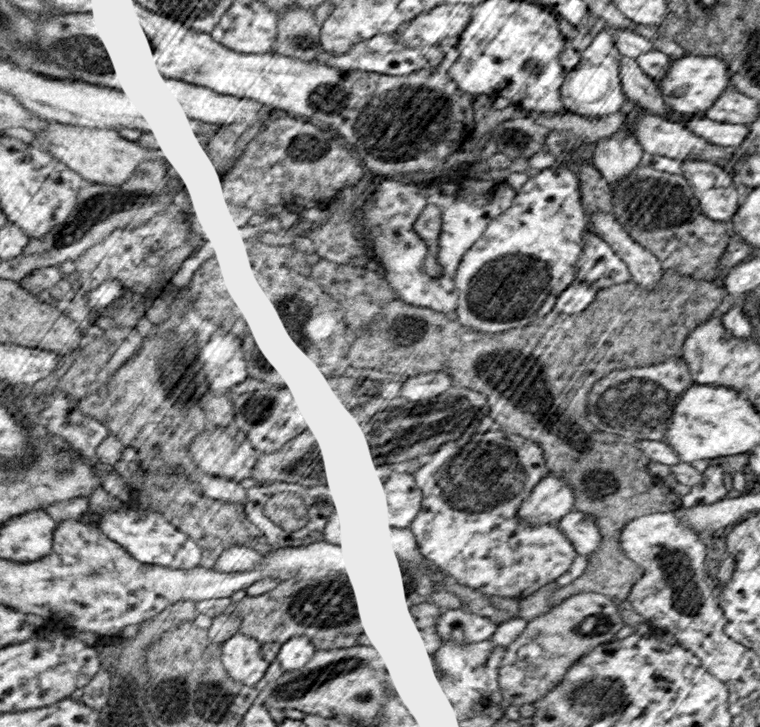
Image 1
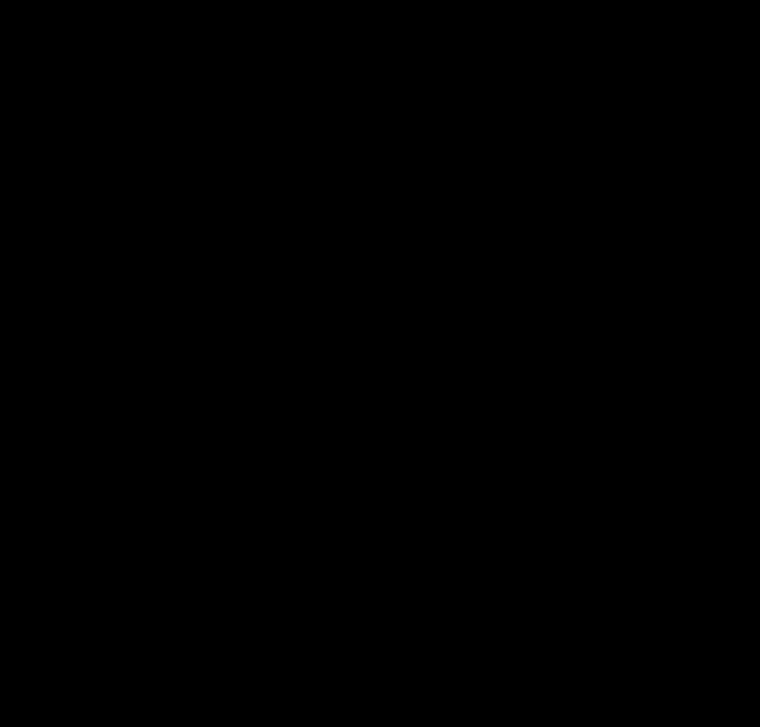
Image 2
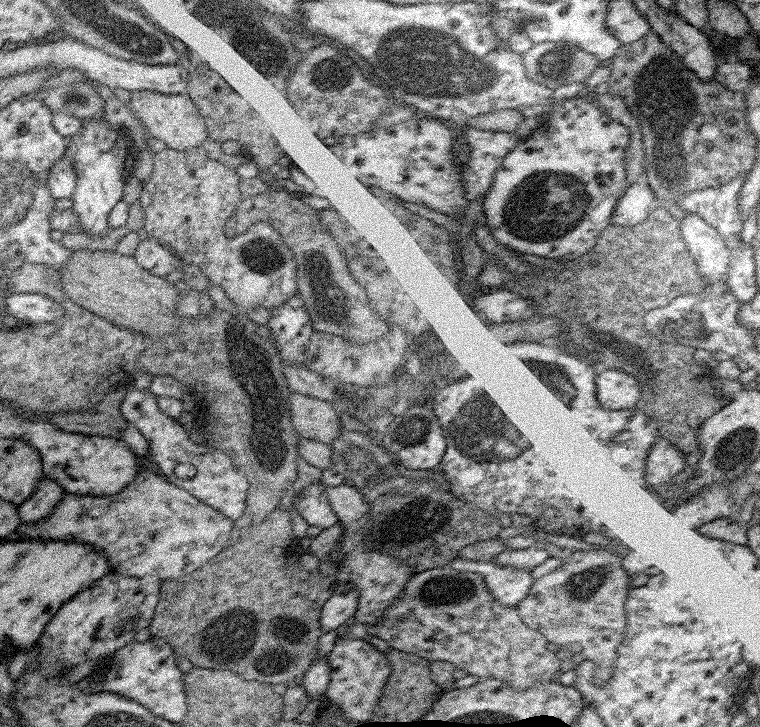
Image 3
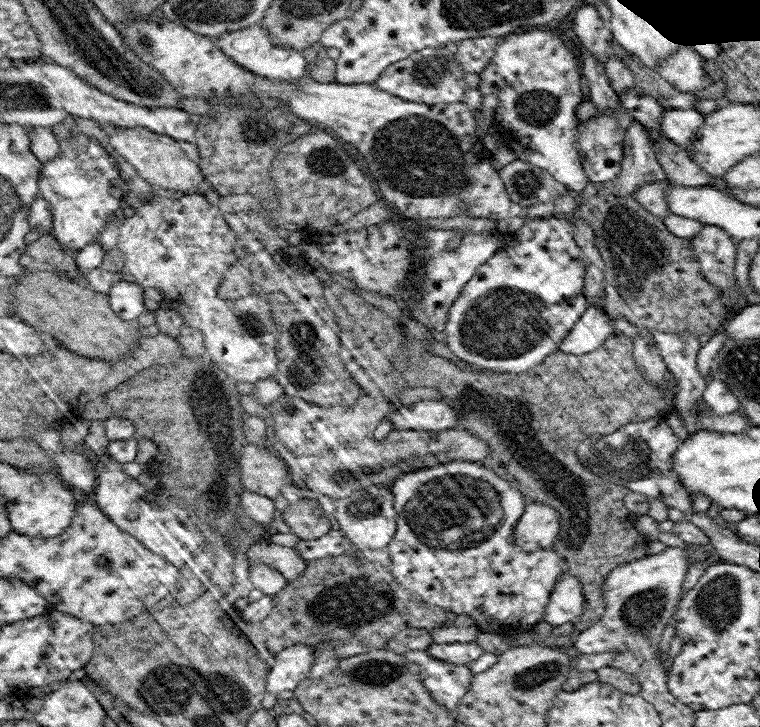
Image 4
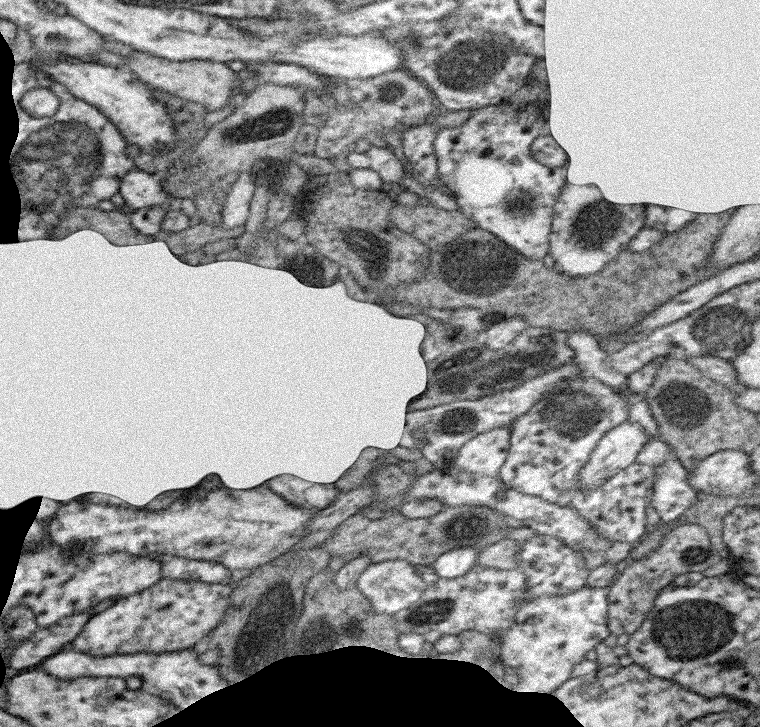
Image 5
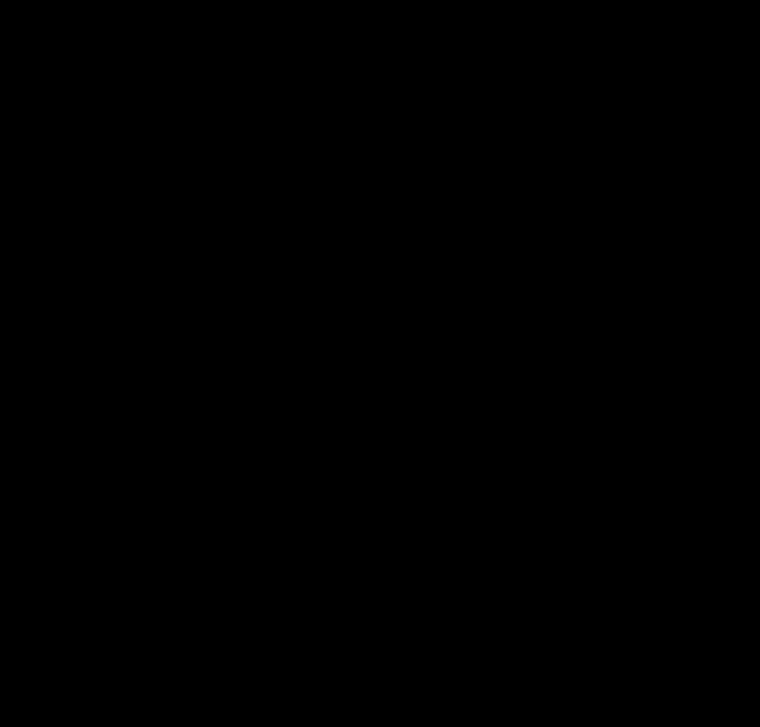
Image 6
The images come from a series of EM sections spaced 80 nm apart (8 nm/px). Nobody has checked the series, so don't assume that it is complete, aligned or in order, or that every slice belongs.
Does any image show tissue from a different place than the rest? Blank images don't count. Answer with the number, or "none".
none

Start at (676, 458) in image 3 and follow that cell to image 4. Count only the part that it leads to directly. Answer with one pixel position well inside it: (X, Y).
(566, 603)

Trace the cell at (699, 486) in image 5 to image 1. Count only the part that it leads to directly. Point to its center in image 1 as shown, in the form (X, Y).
(672, 597)

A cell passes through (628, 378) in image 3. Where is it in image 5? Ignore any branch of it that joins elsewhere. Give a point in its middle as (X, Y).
(613, 454)

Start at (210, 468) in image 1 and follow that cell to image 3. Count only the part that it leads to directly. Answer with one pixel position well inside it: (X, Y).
(315, 420)

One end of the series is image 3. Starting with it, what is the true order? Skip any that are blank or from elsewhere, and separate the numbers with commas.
3, 4, 1, 5

